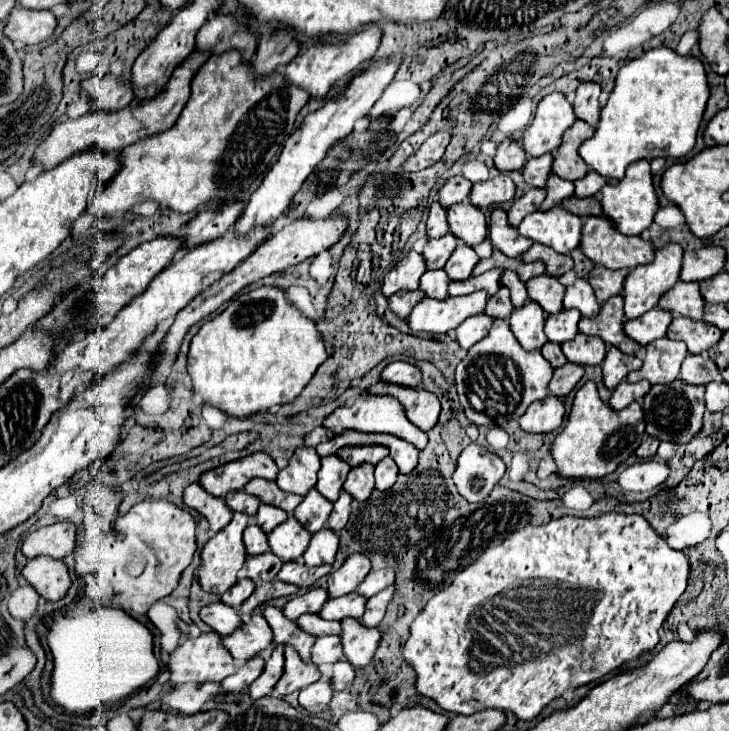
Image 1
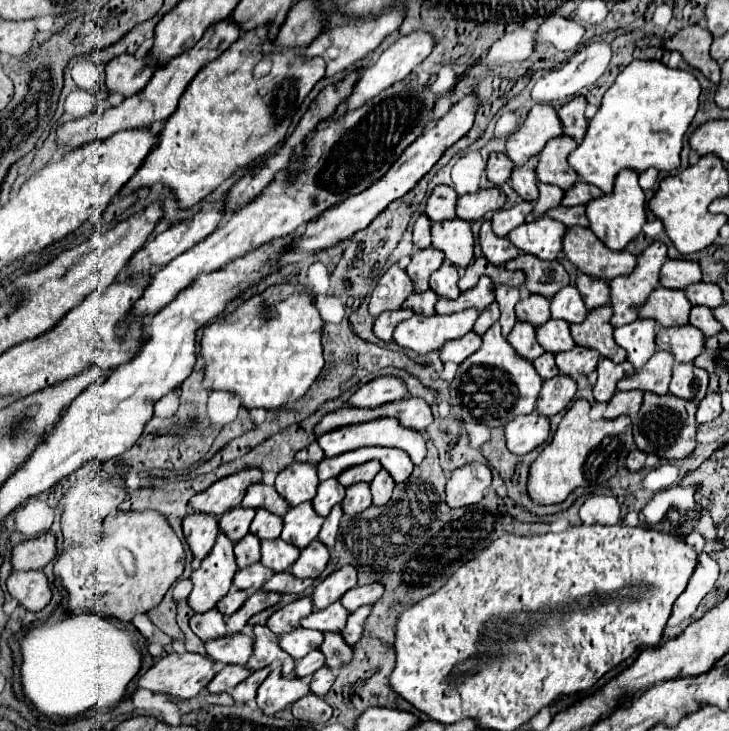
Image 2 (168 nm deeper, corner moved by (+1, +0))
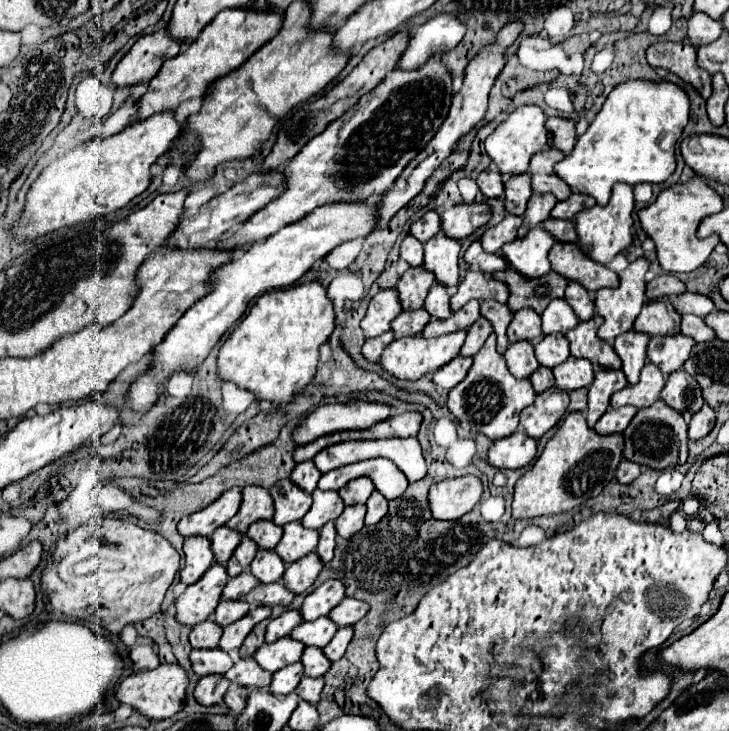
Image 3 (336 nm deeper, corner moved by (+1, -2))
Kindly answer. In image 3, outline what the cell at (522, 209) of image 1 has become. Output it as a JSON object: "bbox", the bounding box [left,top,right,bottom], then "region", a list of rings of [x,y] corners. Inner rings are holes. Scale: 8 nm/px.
{"bbox":[482,214,522,254],"region":[[[506,214],[506,218],[498,224],[498,226],[494,226],[494,228],[488,228],[486,232],[484,232],[484,236],[482,236],[482,248],[486,250],[486,252],[490,252],[490,254],[494,254],[494,252],[498,252],[504,244],[508,244],[510,240],[516,240],[516,232],[518,232],[518,228],[522,226],[522,218],[520,216],[510,216],[510,214]]]}

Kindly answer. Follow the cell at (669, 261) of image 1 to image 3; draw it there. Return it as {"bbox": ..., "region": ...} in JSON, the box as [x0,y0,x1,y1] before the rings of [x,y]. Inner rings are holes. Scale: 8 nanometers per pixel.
{"bbox":[594,258,648,342],"region":[[[638,258],[634,262],[628,264],[626,270],[622,270],[618,274],[620,278],[620,286],[618,288],[602,288],[594,294],[594,306],[596,312],[604,318],[604,324],[598,328],[598,338],[604,342],[612,342],[616,336],[632,330],[632,324],[636,320],[636,316],[640,314],[642,306],[644,306],[644,292],[646,292],[646,282],[644,282],[644,274],[648,270],[648,260],[646,258]]]}

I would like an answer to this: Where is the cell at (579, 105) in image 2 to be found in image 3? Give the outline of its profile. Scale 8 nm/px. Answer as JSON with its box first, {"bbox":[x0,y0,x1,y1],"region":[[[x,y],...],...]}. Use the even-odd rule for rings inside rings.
{"bbox":[546,118,576,156],"region":[[[548,118],[546,120],[546,128],[552,136],[552,146],[562,150],[566,156],[572,152],[574,144],[576,144],[576,130],[574,130],[574,122],[572,120],[564,120],[564,118]]]}

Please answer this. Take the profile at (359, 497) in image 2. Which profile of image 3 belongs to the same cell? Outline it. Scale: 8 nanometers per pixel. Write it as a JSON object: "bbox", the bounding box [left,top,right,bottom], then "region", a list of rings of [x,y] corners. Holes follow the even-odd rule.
{"bbox":[336,504,366,540],"region":[[[364,504],[346,506],[344,512],[336,520],[336,532],[338,532],[338,536],[344,538],[344,540],[348,540],[356,532],[360,532],[364,528],[364,514],[366,514],[366,506]]]}

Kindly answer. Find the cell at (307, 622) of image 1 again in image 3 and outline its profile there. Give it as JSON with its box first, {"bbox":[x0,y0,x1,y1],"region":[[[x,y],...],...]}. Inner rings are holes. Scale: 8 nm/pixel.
{"bbox":[254,636,304,674],"region":[[[286,636],[286,638],[272,642],[272,644],[262,644],[254,652],[254,660],[260,664],[260,668],[274,674],[274,672],[282,670],[284,666],[298,662],[302,652],[304,652],[304,644]]]}

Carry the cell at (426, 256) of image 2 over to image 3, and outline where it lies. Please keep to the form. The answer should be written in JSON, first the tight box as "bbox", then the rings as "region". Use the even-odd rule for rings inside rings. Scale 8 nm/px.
{"bbox":[396,266,434,310],"region":[[[422,266],[420,268],[408,268],[396,286],[402,310],[422,308],[424,298],[426,298],[432,284],[434,284],[432,272],[426,272]]]}

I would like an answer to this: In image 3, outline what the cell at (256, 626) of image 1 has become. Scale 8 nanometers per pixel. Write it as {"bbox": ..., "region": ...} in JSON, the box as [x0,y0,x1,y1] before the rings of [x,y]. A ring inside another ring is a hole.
{"bbox":[190,648,232,676],"region":[[[220,648],[212,650],[192,650],[190,652],[190,662],[192,662],[192,672],[196,676],[208,676],[208,674],[224,674],[232,668],[232,660],[228,652]]]}

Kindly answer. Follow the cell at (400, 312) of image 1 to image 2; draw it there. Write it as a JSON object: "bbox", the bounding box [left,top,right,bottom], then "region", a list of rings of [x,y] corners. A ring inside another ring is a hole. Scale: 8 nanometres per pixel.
{"bbox":[374,308,412,342],"region":[[[408,308],[384,312],[384,314],[380,314],[380,318],[376,318],[376,322],[374,322],[374,334],[376,334],[380,340],[388,342],[388,340],[392,340],[392,332],[394,332],[396,324],[402,322],[402,320],[406,320],[406,318],[410,318],[410,316],[412,316],[412,310],[408,310]]]}

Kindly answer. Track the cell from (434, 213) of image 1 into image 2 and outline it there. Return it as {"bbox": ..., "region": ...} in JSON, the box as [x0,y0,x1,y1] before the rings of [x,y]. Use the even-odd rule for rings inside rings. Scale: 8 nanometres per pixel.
{"bbox":[414,214,432,248],"region":[[[424,214],[418,216],[416,224],[414,224],[414,244],[418,248],[428,248],[432,246],[432,222],[428,222],[428,218],[424,218]]]}

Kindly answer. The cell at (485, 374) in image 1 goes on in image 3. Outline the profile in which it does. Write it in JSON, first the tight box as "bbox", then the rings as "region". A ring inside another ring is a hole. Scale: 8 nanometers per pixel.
{"bbox":[446,334,536,440],"region":[[[490,334],[486,344],[474,356],[474,364],[468,376],[448,394],[446,406],[458,418],[458,422],[468,424],[474,432],[482,432],[490,440],[500,440],[516,432],[520,412],[530,406],[534,398],[536,394],[530,380],[518,380],[510,376],[506,360],[496,352],[496,336]]]}

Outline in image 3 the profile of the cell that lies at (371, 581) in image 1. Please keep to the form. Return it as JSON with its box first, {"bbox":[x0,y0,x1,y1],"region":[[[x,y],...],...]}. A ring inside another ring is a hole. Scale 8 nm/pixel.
{"bbox":[328,598,368,626],"region":[[[344,598],[330,614],[328,618],[338,626],[354,626],[358,620],[362,620],[368,612],[368,604],[364,604],[362,600],[356,598]]]}

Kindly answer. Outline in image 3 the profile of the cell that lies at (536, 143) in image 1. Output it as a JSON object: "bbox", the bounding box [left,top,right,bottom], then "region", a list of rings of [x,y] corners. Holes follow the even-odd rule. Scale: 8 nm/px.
{"bbox":[486,106,548,174],"region":[[[522,106],[516,108],[488,138],[486,138],[486,152],[492,160],[492,170],[500,174],[524,174],[528,170],[530,158],[544,150],[548,144],[548,132],[546,132],[546,114],[540,106]]]}

